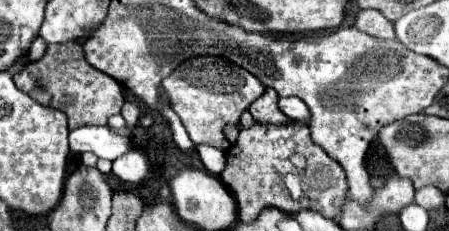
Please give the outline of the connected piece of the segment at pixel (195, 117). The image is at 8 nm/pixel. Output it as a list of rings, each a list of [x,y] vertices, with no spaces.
[[[199,56],[183,62],[169,78],[163,80],[173,112],[181,118],[187,134],[195,144],[215,146],[223,152],[229,150],[225,126],[237,124],[239,116],[265,92],[265,86],[245,68],[217,56]]]

